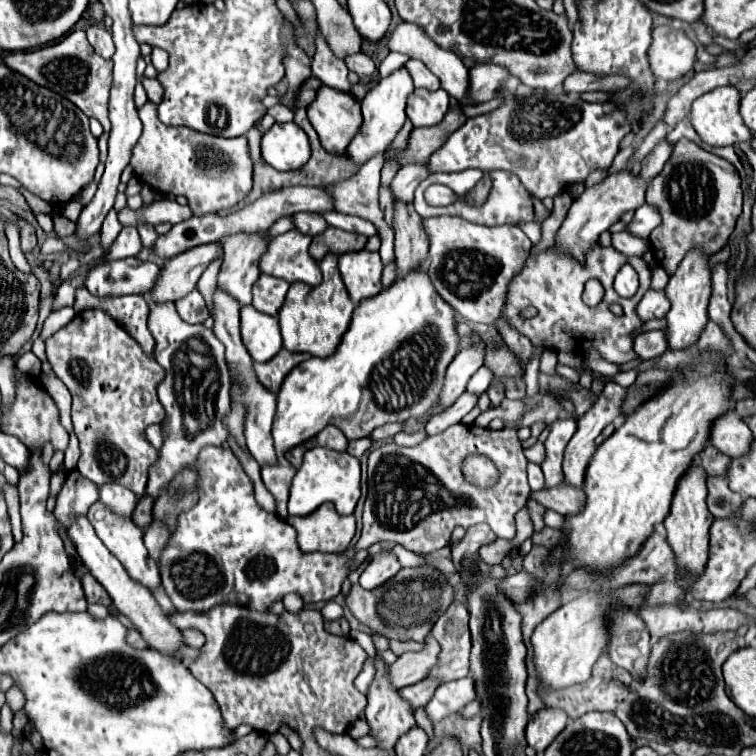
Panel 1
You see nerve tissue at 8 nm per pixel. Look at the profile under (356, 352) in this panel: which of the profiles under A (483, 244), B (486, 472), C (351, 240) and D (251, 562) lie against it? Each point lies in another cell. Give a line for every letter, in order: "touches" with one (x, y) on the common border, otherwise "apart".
A: touches (438, 292)
B: apart
C: apart
D: touches (279, 517)

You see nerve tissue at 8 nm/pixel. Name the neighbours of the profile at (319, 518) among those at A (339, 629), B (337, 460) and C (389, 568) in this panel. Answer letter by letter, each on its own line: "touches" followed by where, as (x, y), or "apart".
A: apart
B: touches (321, 505)
C: apart

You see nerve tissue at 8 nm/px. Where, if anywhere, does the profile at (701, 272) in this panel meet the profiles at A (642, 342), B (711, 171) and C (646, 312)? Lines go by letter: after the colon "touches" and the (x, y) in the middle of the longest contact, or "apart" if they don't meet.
A: touches (665, 339)
B: touches (689, 251)
C: touches (667, 300)

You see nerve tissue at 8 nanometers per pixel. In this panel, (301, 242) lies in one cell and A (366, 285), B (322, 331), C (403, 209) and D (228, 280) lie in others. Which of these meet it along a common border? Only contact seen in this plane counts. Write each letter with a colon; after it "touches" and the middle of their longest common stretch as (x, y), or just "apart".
A: apart
B: touches (307, 283)
C: apart
D: touches (262, 255)

